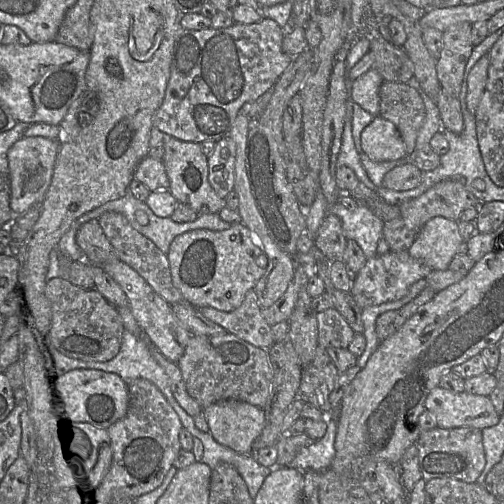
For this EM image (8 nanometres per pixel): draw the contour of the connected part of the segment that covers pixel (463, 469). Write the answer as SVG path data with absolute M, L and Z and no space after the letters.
M474 427L434 429L421 432L416 441L419 467L424 480L452 478L467 483L476 482L485 468L486 458L482 430Z

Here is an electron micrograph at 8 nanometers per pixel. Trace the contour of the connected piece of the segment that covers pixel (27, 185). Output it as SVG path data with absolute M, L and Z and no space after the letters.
M40 136L23 137L8 152L11 186L10 207L15 216L41 204L52 181L60 144L57 140Z

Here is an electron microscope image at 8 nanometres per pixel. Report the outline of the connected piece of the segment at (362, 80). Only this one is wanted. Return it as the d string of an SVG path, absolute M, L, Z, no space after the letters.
M373 68L353 81L350 86L350 98L369 113L380 116L379 91L384 82L382 76Z

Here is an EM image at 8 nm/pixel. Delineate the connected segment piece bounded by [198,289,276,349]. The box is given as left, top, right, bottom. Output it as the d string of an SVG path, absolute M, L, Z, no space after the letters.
M254 289L246 294L241 306L232 312L220 311L212 307L201 307L198 310L207 319L254 346L269 349L276 343L272 326L263 316L263 309L259 305Z

